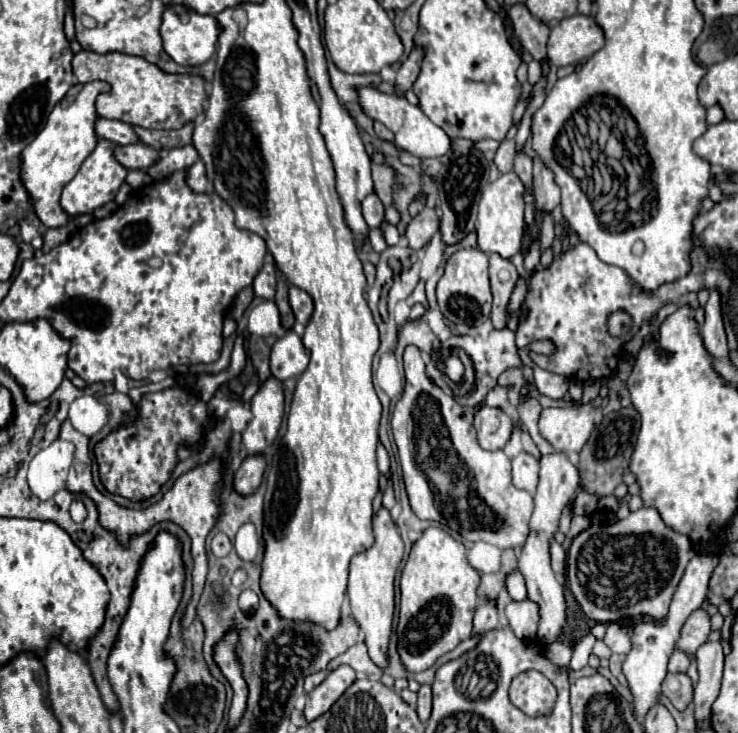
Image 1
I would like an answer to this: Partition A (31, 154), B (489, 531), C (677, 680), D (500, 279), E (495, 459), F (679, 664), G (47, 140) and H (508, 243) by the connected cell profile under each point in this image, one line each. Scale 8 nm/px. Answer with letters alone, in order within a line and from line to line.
A G
B E
C
D
F
H

